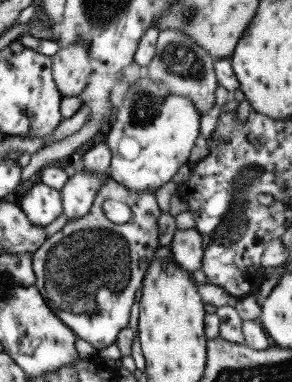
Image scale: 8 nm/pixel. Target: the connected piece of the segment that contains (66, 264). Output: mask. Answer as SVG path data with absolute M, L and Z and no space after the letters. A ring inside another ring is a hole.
M107 177L105 183L99 187L89 212L83 214L81 218L65 222L59 231L45 238L37 250L32 252L31 266L35 275L34 285L41 294L43 302L75 334L76 338L89 342L97 350L113 344L117 332L127 326L129 308L135 302L134 294L137 289L140 289L141 279L145 274L144 269L149 261L154 258L155 250L160 247L159 241L157 241L157 216L159 212L153 191L143 192L143 190L139 190L139 192L133 192L133 190L127 190L119 182ZM105 198L118 199L127 204L131 211L130 219L123 224L114 224L105 218L101 210Z

